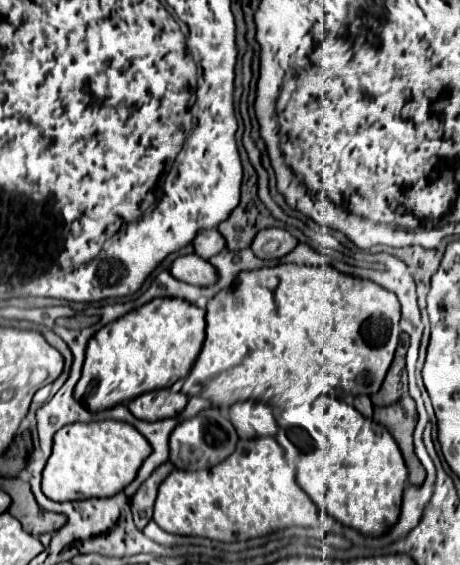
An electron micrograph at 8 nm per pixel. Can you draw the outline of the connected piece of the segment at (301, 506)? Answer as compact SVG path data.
M275 438L239 440L237 450L225 462L209 470L195 470L195 472L173 470L159 486L153 520L165 532L181 536L201 536L219 542L251 540L289 526L303 526L303 528L319 526L317 506L295 482L295 468L287 464L283 448L277 444Z

